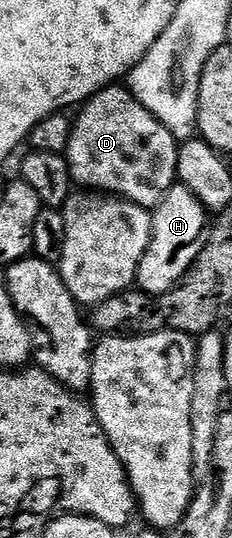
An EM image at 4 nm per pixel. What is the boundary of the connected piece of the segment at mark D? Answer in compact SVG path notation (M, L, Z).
M109 85L96 92L91 99L87 100L79 108L80 116L75 116L72 124L72 136L70 137L70 145L66 152L66 158L70 165L70 173L72 174L72 182L77 188L80 189L91 189L96 193L107 193L110 195L117 196L122 199L128 199L131 203L136 203L140 207L147 207L154 209L164 199L164 194L172 188L177 182L178 176L176 174L176 166L178 165L178 153L180 152L177 139L154 118L153 115L139 103L134 96L132 96L131 90L124 85Z

